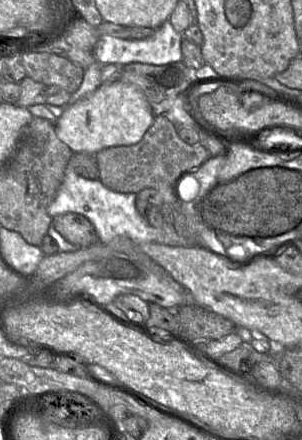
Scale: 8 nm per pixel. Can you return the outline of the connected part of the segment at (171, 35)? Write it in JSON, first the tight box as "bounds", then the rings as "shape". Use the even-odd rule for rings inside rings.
{"bounds":[93,20,183,65],"shape":[[[167,20],[151,36],[145,39],[121,39],[107,34],[102,35],[96,44],[93,56],[100,65],[110,63],[170,64],[182,61],[182,38],[183,33],[179,34],[172,26],[170,20]]]}

